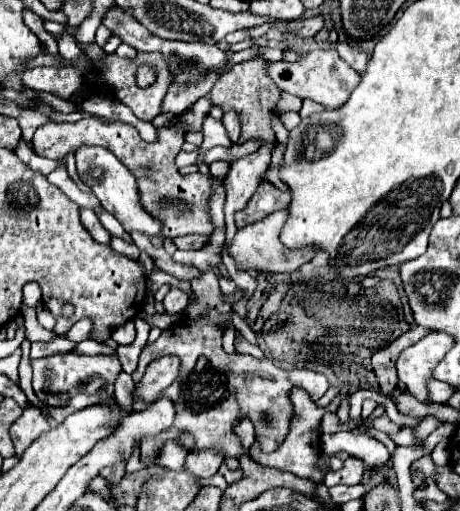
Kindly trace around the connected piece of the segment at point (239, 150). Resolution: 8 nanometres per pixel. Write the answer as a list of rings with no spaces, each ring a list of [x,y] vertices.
[[[236,143],[230,148],[216,146],[205,155],[205,163],[210,164],[218,159],[230,163],[253,153],[253,151],[255,151],[255,143],[244,143],[242,145]]]

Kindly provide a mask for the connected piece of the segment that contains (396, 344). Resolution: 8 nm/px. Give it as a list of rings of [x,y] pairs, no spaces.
[[[415,325],[413,329],[409,329],[407,333],[403,333],[401,337],[397,337],[391,345],[379,349],[373,359],[371,359],[371,367],[377,375],[377,381],[381,385],[381,391],[385,395],[391,395],[391,391],[397,387],[397,371],[395,371],[395,363],[397,363],[397,357],[403,349],[415,345],[419,339],[423,339],[425,335],[429,335],[431,331],[421,327],[421,325]]]

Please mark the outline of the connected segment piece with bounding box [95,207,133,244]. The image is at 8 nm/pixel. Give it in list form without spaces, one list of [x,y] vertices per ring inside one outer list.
[[[101,207],[99,210],[96,210],[95,214],[98,216],[102,225],[111,233],[111,235],[120,238],[125,236],[123,239],[125,239],[128,243],[133,243],[131,237],[128,233],[126,233],[119,221],[117,221],[117,219],[103,207]]]

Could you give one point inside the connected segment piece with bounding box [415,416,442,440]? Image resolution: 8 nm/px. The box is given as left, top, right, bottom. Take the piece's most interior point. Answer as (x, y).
(429, 423)

